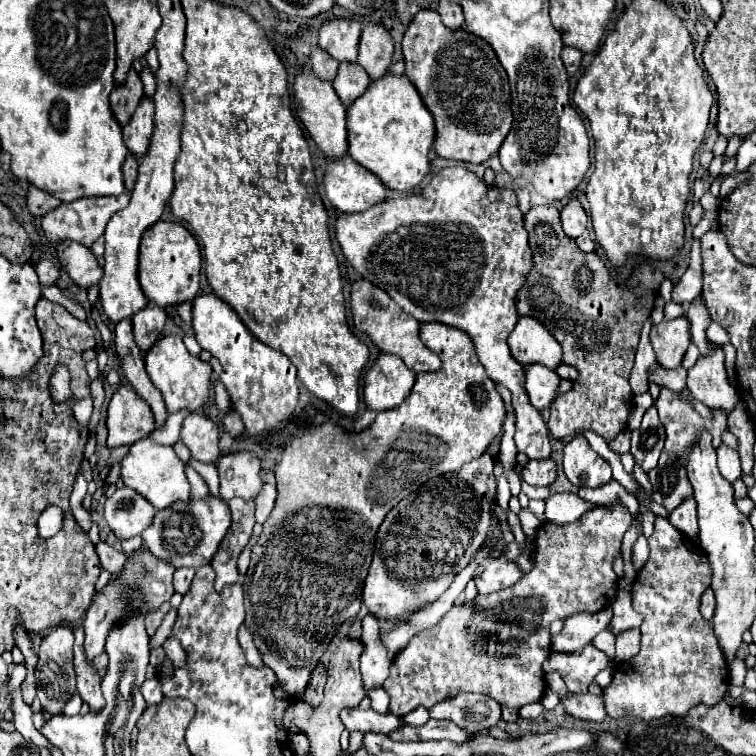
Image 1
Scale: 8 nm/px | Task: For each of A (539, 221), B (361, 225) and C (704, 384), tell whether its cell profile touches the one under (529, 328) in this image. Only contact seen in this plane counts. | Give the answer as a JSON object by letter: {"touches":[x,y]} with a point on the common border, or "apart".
{"A":{"touches":[548,331]},"B":{"touches":[508,346]},"C":"apart"}

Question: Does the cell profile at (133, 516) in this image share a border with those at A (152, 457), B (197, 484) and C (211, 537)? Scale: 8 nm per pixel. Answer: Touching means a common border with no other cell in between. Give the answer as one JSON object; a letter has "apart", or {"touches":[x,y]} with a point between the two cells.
{"A":{"touches":[142,496]},"B":"apart","C":{"touches":[150,524]}}

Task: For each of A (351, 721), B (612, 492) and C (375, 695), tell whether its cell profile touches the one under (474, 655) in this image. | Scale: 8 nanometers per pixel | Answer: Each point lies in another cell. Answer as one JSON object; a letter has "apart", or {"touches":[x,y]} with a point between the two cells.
{"A":{"touches":[395,713]},"B":{"touches":[616,502]},"C":{"touches":[388,697]}}

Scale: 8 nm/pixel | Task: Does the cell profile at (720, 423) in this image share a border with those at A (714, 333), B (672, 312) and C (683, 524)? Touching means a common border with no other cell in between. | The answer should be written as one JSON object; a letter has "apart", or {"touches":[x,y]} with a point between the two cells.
{"A":"apart","B":"apart","C":{"touches":[680,502]}}

